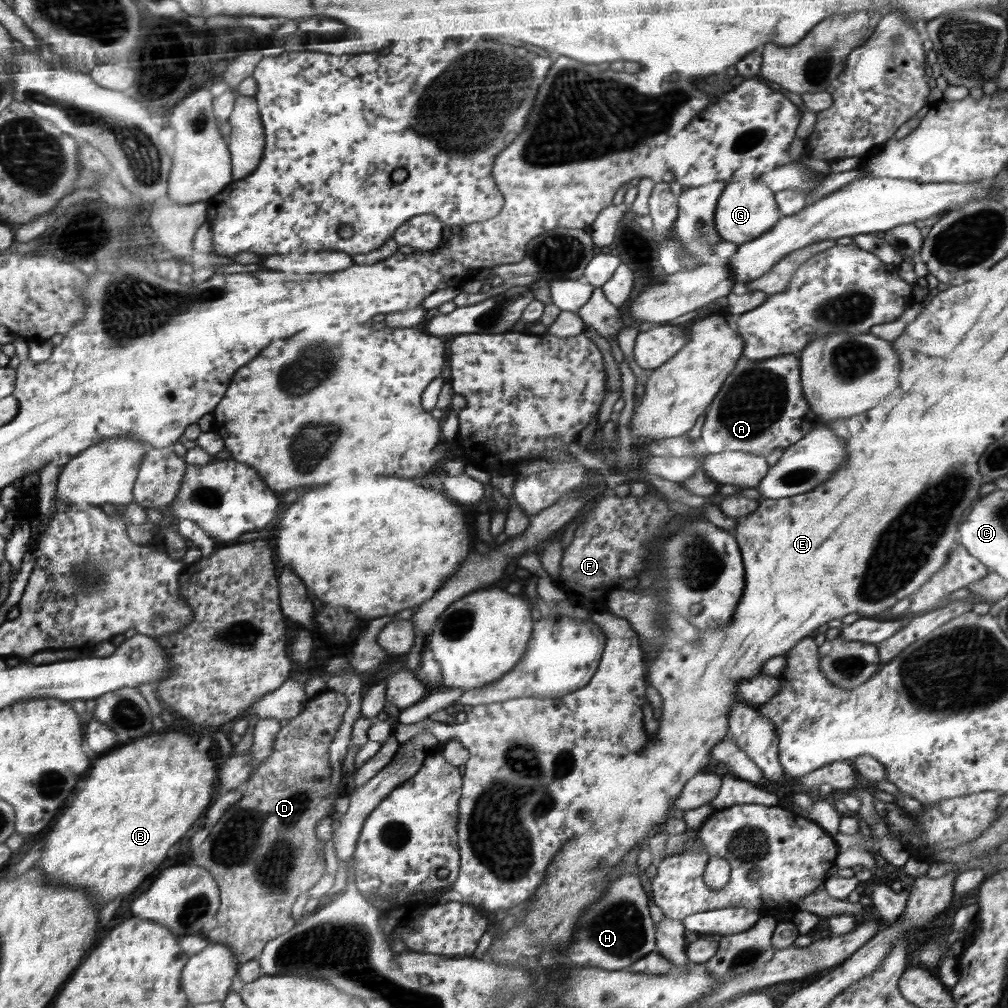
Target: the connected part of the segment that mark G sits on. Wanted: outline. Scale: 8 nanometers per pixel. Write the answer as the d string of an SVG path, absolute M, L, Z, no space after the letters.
M744 177L730 181L722 190L715 210L715 230L719 232L721 241L742 245L764 236L779 223L781 217L775 191L766 186L760 177Z

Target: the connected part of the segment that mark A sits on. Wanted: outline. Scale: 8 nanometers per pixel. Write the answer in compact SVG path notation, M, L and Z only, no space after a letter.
M780 354L756 362L742 358L708 409L699 443L710 454L739 450L767 457L776 448L794 445L822 424L806 399L798 354Z

